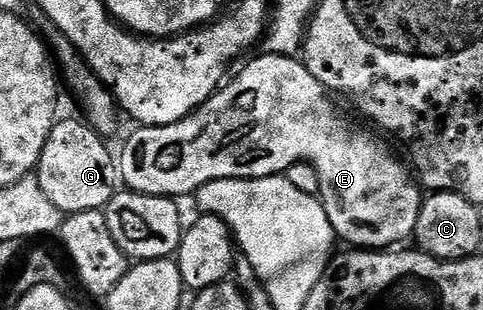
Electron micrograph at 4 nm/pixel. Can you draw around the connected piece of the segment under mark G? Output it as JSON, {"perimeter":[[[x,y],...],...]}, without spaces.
{"perimeter":[[[60,119],[56,122],[45,142],[45,150],[41,150],[37,169],[39,185],[41,190],[45,190],[45,198],[49,198],[49,202],[53,202],[53,206],[57,206],[64,214],[84,212],[94,208],[106,209],[108,202],[113,199],[117,191],[117,160],[113,152],[107,149],[107,144],[108,141],[99,136],[90,124],[82,119]]]}

